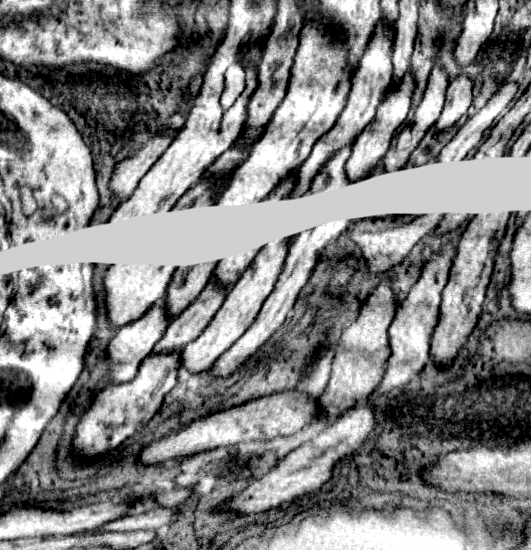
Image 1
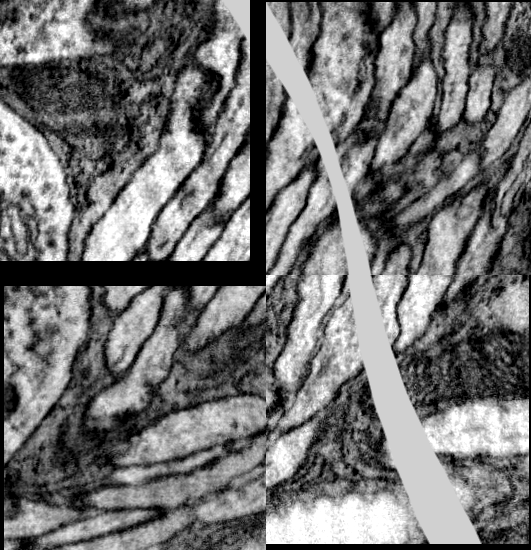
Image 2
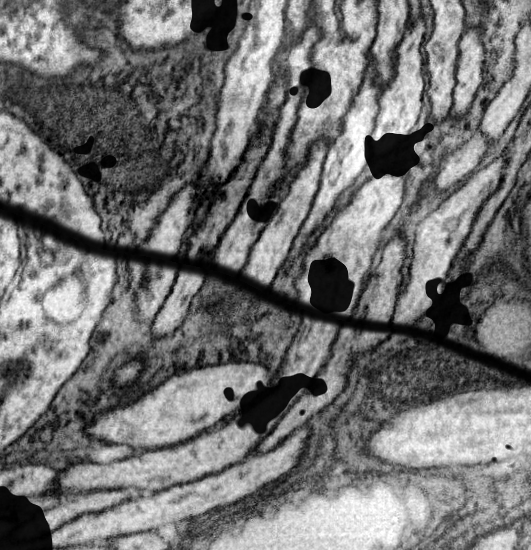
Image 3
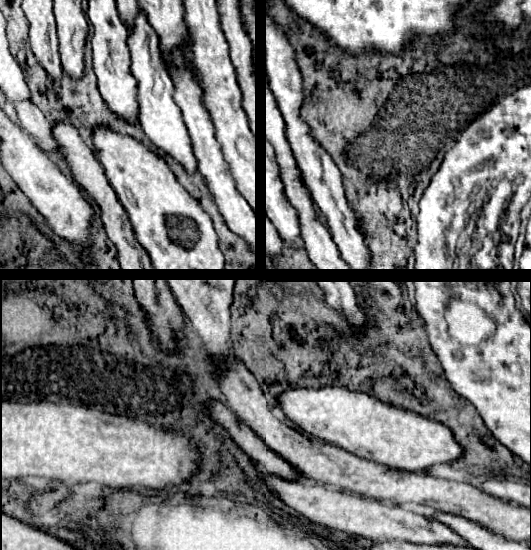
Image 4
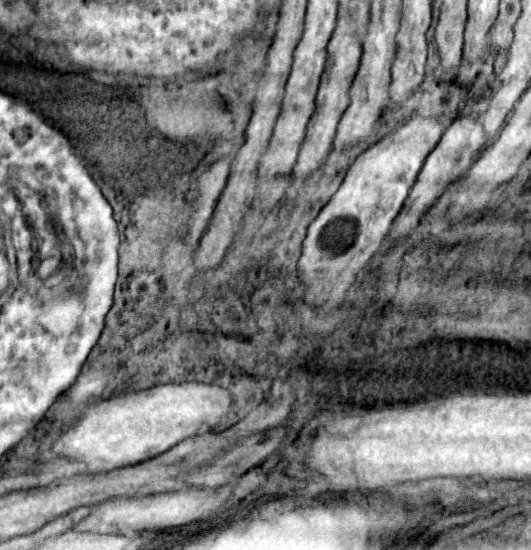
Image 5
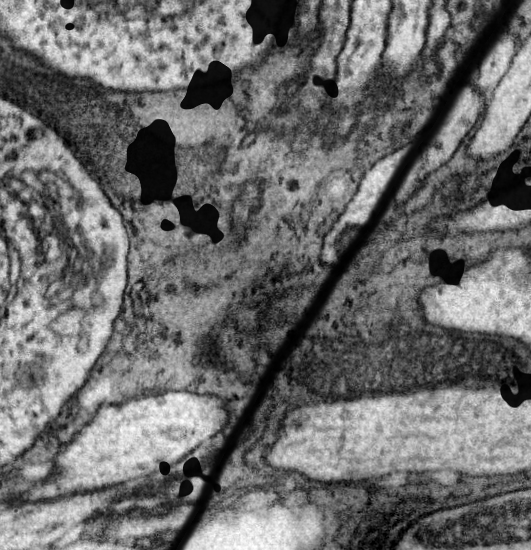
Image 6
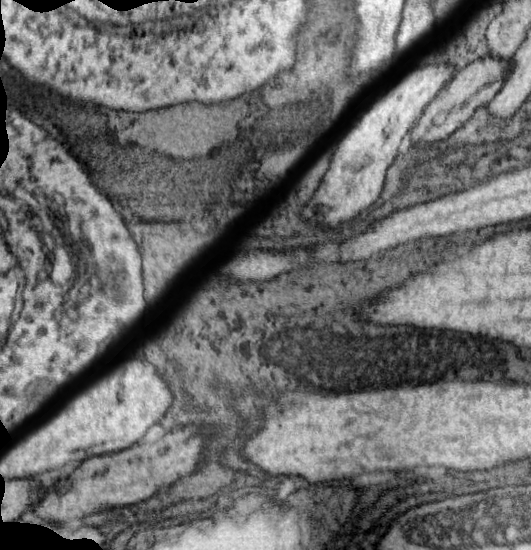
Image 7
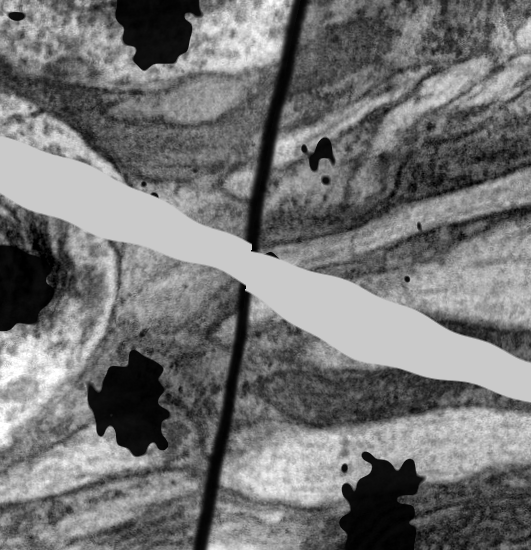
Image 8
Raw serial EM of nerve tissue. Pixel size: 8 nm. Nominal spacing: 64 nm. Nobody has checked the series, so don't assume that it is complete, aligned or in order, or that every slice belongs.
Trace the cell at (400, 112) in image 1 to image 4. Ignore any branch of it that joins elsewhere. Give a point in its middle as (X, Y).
(111, 60)

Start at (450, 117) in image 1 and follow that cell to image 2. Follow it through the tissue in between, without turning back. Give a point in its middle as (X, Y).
(478, 104)

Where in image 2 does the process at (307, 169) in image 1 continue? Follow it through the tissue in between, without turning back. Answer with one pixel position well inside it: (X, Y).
(394, 63)

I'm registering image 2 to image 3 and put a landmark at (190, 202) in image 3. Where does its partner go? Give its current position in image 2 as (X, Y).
(165, 178)

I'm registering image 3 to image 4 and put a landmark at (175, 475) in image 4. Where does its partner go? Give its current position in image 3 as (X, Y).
(359, 458)

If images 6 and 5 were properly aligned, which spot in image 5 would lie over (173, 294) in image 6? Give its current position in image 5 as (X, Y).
(162, 287)

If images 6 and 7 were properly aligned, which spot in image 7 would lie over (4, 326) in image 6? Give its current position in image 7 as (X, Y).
(16, 342)

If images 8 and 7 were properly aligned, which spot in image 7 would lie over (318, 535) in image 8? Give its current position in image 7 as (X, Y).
(322, 508)

